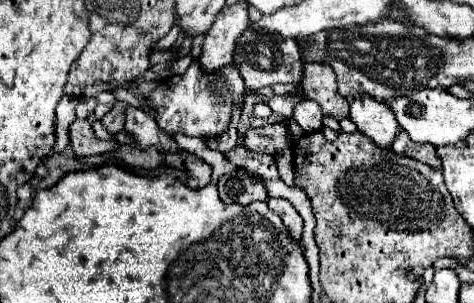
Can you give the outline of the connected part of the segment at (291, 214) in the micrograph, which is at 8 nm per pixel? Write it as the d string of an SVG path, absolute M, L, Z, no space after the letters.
M269 198L267 204L269 204L269 208L271 208L273 212L277 212L277 214L281 216L281 220L283 220L287 232L289 232L289 238L291 238L291 240L297 240L297 244L301 244L303 220L301 220L301 216L297 214L297 210L295 210L287 200L283 200L283 198Z

